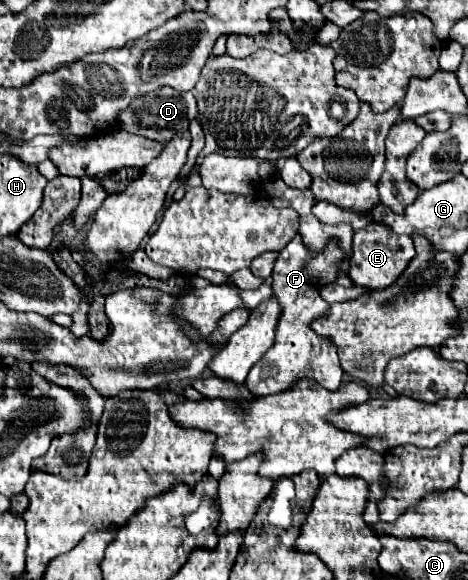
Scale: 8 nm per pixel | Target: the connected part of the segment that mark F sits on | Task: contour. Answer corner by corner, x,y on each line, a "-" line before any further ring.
296,235
286,249
278,255
278,261
274,265
274,273
272,273
272,287
274,287
274,295
278,297
280,305
282,305
282,315
278,321
278,329
276,329
276,341
274,345
264,353
264,357
250,369
248,377
246,377
246,385
248,389
252,389
252,393
256,393
256,397
264,397
264,395
272,395
274,391
286,391
288,387
292,387
298,379
314,379
318,381
322,387
336,391
342,383
342,369
340,369
340,359
336,353
336,345
328,339
318,335
310,325
324,317
328,311
328,303
322,299
320,295
320,287
330,285
338,279
344,261
344,249
340,247
340,241
330,239
324,247
324,251
320,253
312,253
312,249
308,249
308,245
304,245
302,237

